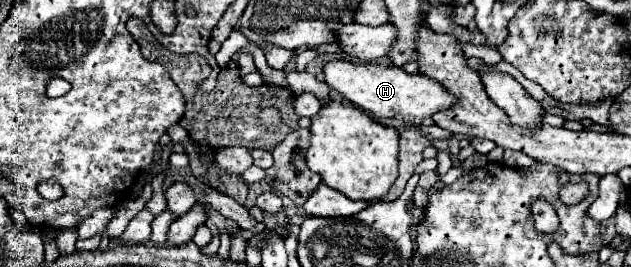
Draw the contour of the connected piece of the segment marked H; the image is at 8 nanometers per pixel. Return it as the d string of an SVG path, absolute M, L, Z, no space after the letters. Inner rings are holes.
M333 60L325 66L323 74L329 88L333 88L343 98L371 112L377 118L395 118L395 114L403 118L425 118L433 116L435 112L449 110L457 104L457 98L433 78L425 74L407 74L403 68L397 66L353 64L347 60Z

